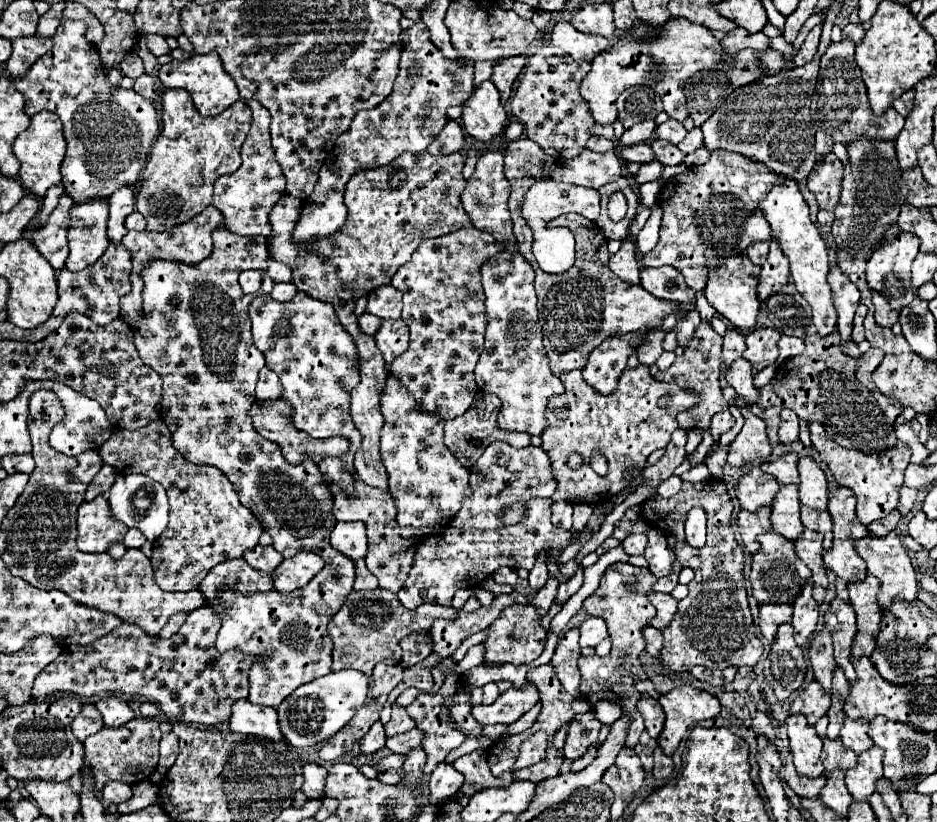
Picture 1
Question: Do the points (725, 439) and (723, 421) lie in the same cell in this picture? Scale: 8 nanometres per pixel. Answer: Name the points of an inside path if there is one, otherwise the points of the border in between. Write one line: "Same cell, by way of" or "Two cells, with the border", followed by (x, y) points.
Two cells, with the border (718, 443), (722, 434), (727, 433), (735, 425), (735, 418), (728, 411)

